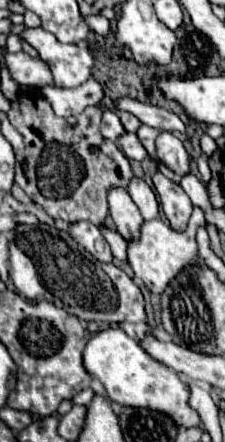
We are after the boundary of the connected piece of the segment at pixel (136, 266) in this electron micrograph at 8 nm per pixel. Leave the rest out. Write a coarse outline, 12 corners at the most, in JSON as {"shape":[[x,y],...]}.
{"shape":[[194,210],[184,232],[160,218],[126,240],[134,278],[162,294],[182,268],[200,262]]}

